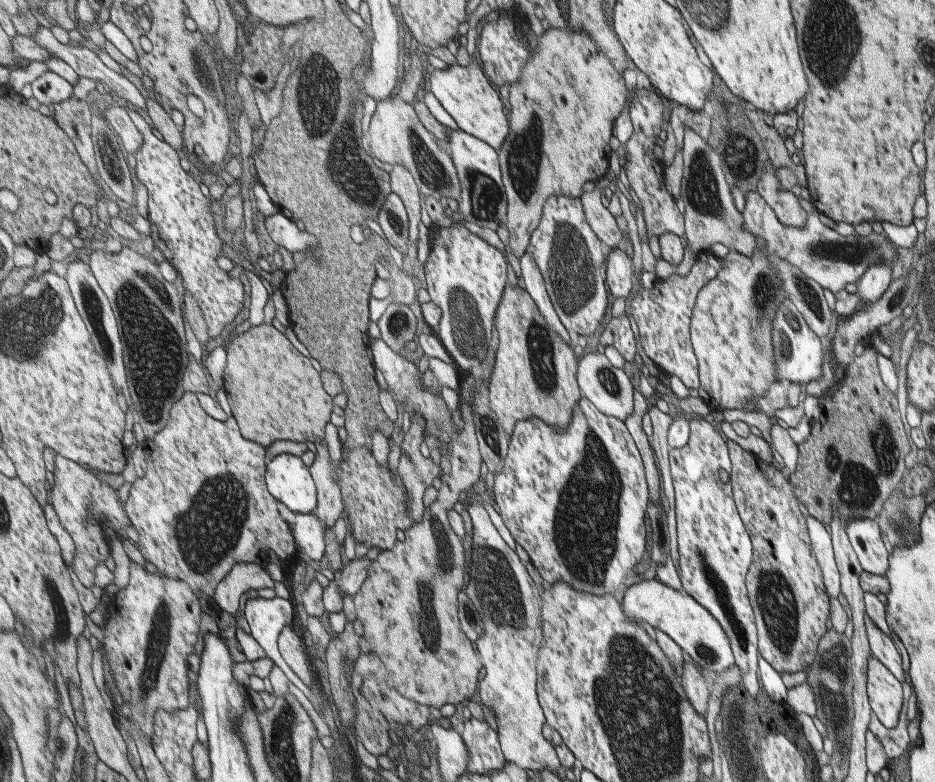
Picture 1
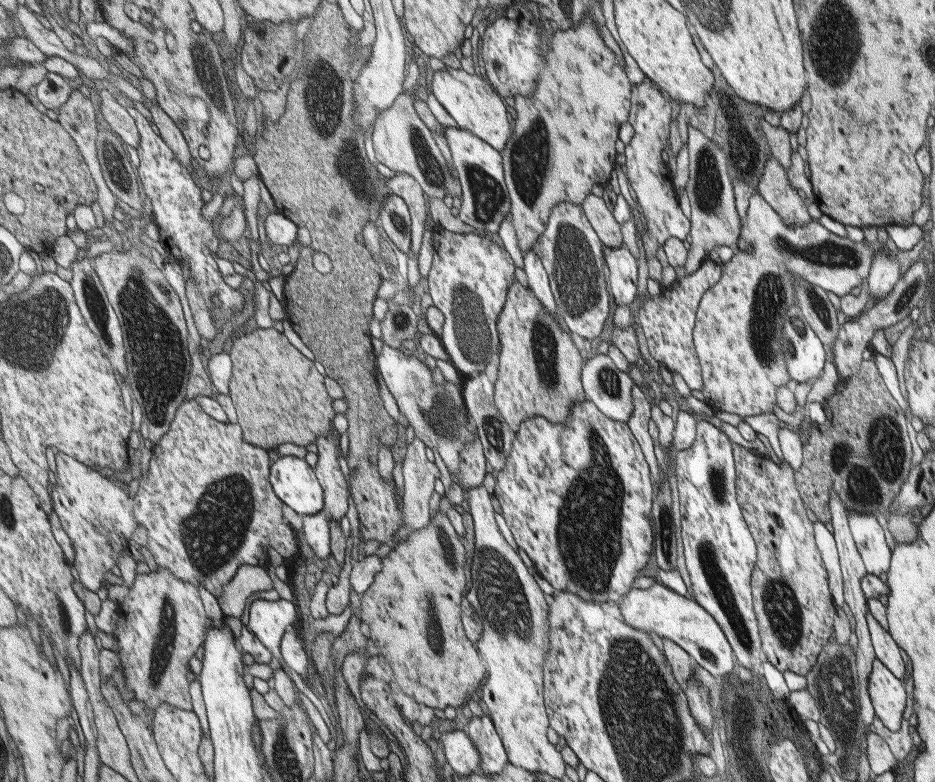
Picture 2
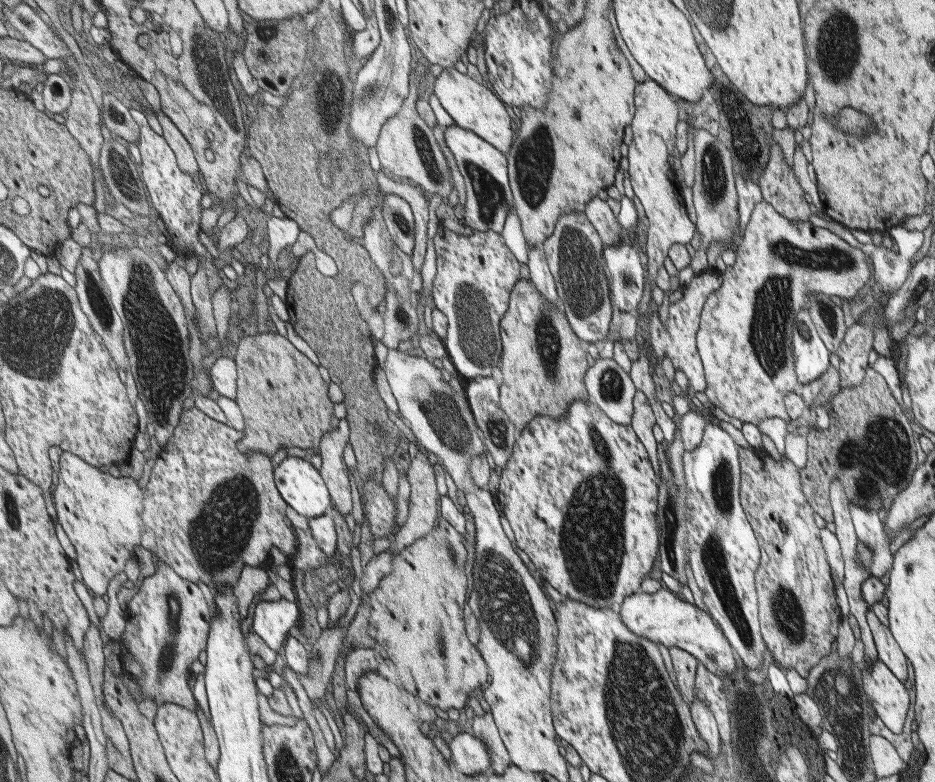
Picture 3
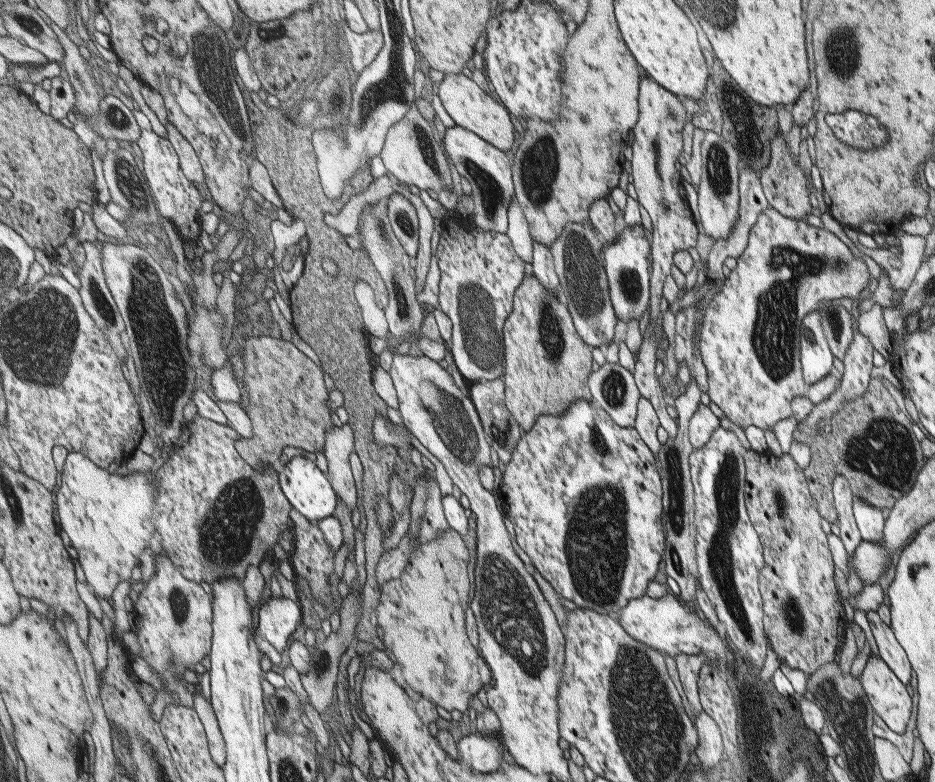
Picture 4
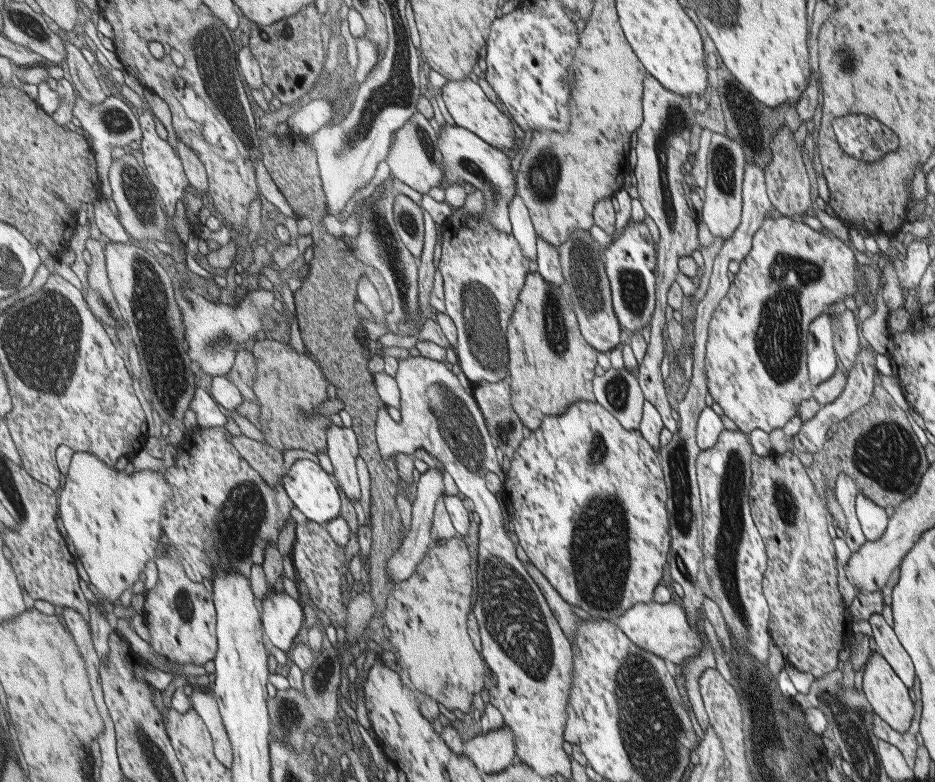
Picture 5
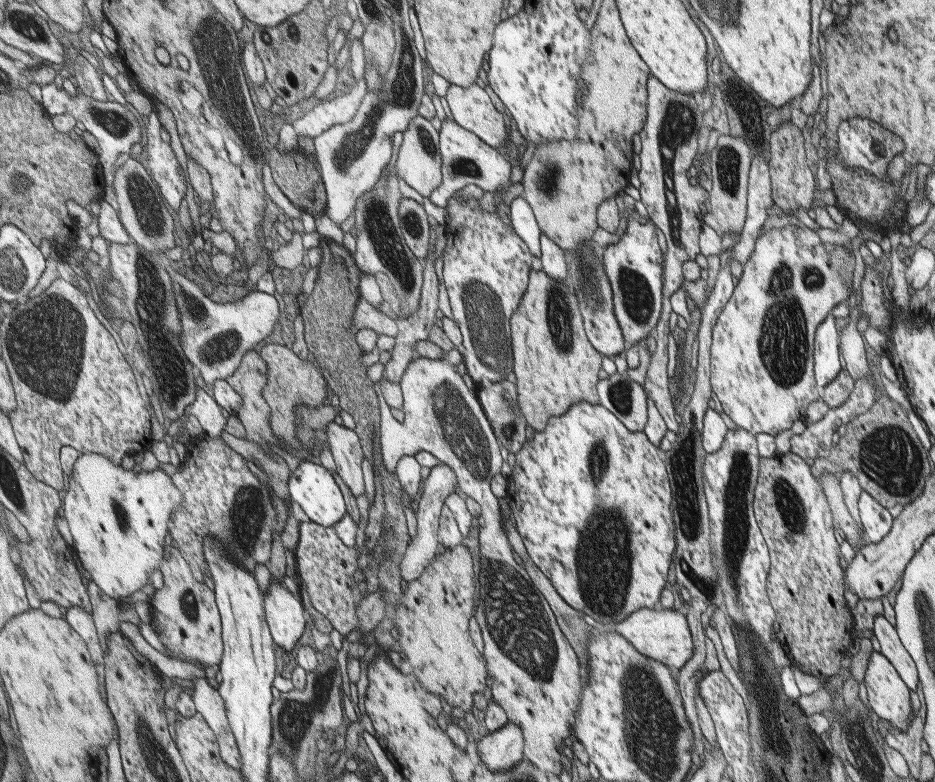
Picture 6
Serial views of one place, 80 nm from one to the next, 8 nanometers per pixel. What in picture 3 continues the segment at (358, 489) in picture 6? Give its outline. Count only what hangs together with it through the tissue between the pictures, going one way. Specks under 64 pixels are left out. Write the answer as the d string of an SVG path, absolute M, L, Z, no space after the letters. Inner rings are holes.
M342 418L336 428L324 434L318 450L322 458L320 471L331 491L333 507L342 515L353 512L353 488L349 466L345 464L345 448L349 440L349 422Z

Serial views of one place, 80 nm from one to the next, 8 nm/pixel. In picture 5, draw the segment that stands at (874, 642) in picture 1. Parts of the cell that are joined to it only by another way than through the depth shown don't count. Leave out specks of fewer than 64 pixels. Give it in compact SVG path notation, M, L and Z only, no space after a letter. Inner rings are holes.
M880 614L871 615L868 623L872 631L871 637L873 637L876 645L874 653L880 654L886 659L895 673L900 675L905 686L911 688L913 680L915 680L913 666L911 666L911 660L905 654L905 650L899 646L892 628Z

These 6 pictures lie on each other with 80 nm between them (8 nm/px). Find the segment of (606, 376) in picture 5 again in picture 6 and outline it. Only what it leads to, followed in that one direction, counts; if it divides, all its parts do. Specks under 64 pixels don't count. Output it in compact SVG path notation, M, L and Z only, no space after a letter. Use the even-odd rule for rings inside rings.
M611 374L597 384L599 404L606 408L621 424L631 432L641 431L647 422L647 396L641 384L629 379L627 374Z

